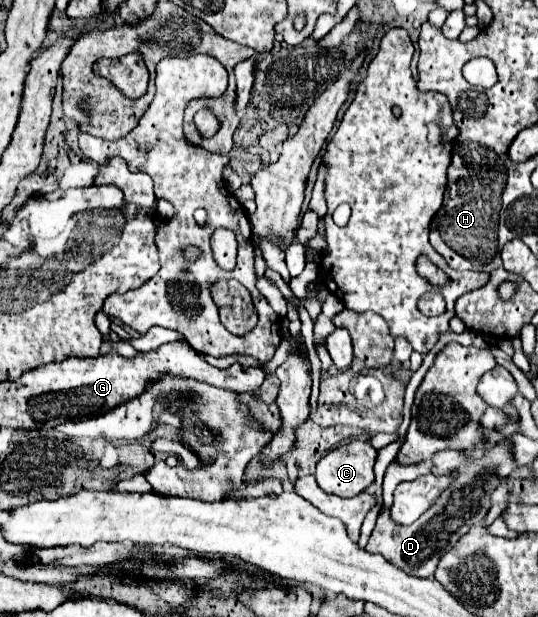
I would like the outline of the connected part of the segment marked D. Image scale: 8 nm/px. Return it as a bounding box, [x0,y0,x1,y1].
[366,435,516,577]

